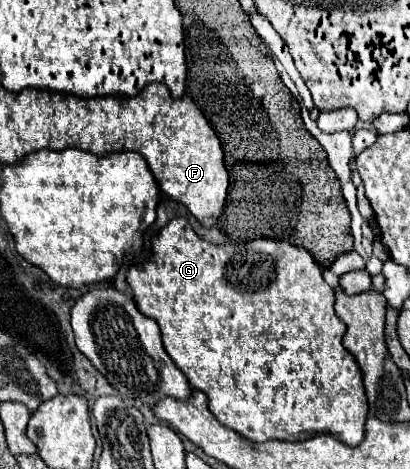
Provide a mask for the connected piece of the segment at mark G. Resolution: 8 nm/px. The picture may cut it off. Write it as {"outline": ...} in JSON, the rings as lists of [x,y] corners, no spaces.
{"outline":[[[178,217],[176,221],[172,219],[164,229],[160,229],[158,235],[152,237],[152,257],[144,263],[130,265],[126,271],[126,279],[130,279],[132,299],[138,307],[138,311],[158,323],[166,353],[176,363],[176,367],[186,375],[188,383],[206,393],[208,407],[222,425],[238,431],[246,439],[258,441],[258,443],[270,441],[270,439],[304,441],[318,433],[328,433],[332,437],[338,437],[338,441],[342,441],[350,447],[356,447],[364,439],[368,403],[366,403],[366,393],[364,393],[364,385],[362,385],[362,373],[360,373],[354,357],[342,345],[346,325],[334,313],[334,289],[324,281],[320,265],[314,261],[314,257],[304,247],[296,247],[296,245],[290,245],[288,241],[272,241],[272,239],[214,245],[214,243],[200,239],[188,221],[184,217]]]}

